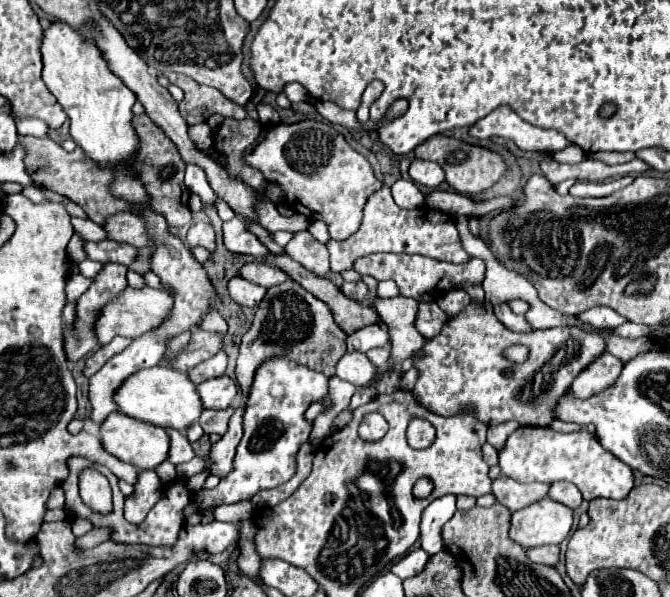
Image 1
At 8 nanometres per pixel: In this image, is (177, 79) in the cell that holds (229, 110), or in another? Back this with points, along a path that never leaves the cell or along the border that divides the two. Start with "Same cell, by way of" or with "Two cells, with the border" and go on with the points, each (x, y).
Same cell, by way of (199, 102)

